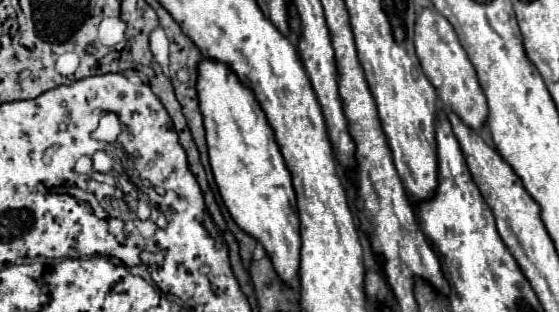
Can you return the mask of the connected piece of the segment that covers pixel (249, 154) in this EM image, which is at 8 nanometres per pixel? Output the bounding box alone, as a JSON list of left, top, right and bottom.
[198,60,300,286]

